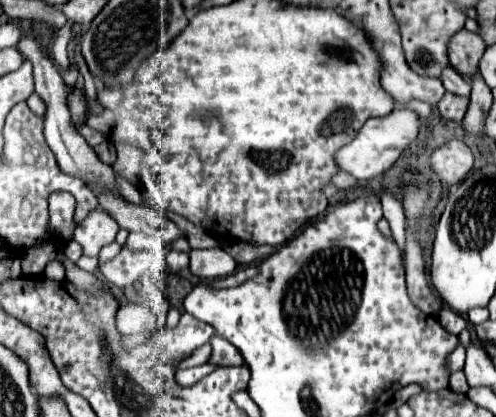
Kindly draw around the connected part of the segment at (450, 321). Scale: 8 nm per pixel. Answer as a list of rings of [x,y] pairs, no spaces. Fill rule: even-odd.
[[[448,307],[443,308],[437,314],[438,321],[446,331],[459,335],[467,328],[467,321],[454,310]]]

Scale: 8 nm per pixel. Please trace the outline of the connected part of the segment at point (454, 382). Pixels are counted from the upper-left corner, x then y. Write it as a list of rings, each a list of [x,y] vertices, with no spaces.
[[[463,370],[454,372],[449,379],[449,387],[456,392],[462,392],[466,394],[469,389],[465,374]]]

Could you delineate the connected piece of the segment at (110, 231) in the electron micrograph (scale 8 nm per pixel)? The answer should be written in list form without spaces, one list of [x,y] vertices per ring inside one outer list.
[[[96,208],[74,230],[74,240],[82,244],[86,256],[98,256],[102,246],[114,242],[118,230],[120,226],[116,224],[116,220],[108,212]]]

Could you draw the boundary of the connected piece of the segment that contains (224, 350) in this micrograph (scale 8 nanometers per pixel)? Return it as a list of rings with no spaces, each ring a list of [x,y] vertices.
[[[214,336],[210,340],[210,344],[212,344],[212,358],[210,358],[210,362],[218,364],[218,366],[240,366],[240,364],[244,364],[240,350],[236,350],[234,344],[226,342],[224,338]]]

